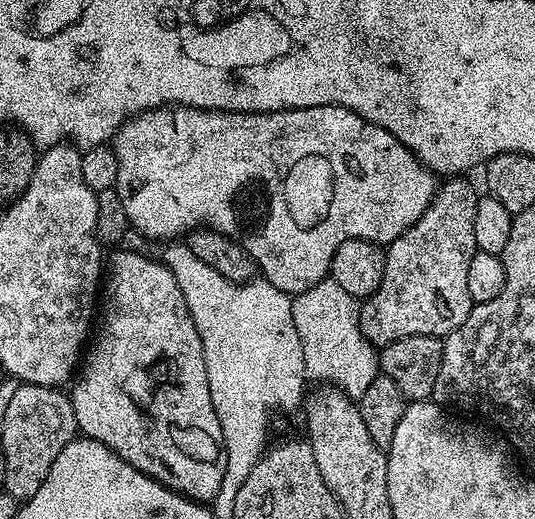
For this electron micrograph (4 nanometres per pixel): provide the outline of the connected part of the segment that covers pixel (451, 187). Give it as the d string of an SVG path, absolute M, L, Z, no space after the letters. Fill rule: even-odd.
M447 178L442 181L441 187L436 191L435 198L421 214L419 221L405 234L401 234L391 244L386 245L383 262L383 277L372 296L362 301L359 309L359 325L361 334L371 344L382 346L392 344L395 340L409 338L410 336L438 336L457 330L461 322L472 310L469 298L469 262L473 262L473 254L477 250L473 238L473 214L477 191L467 178Z

